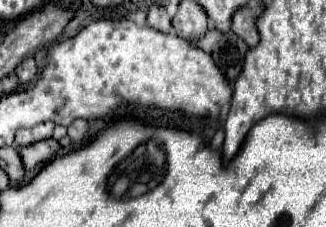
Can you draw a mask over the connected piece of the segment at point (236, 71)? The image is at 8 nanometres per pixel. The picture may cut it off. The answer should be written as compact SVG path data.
M216 28L208 30L208 34L198 40L196 46L214 58L214 62L226 72L226 78L230 82L236 82L236 78L240 76L246 52L250 50L244 40L234 36L234 32L220 34Z

